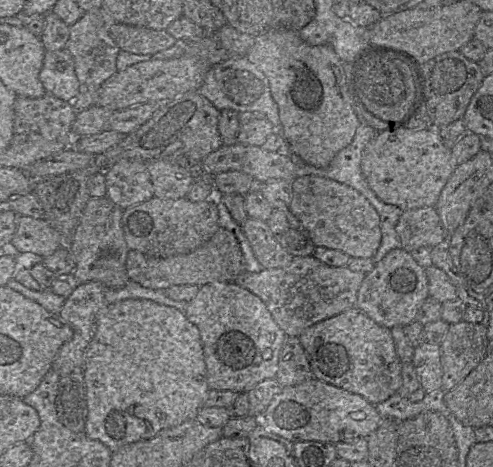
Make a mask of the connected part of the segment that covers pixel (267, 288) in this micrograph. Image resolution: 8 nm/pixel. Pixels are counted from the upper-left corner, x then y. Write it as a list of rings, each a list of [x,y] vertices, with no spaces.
[[[310,255],[294,257],[289,265],[282,268],[244,271],[234,282],[264,302],[287,336],[299,337],[310,326],[356,307],[357,294],[365,275],[348,266],[329,266]]]

